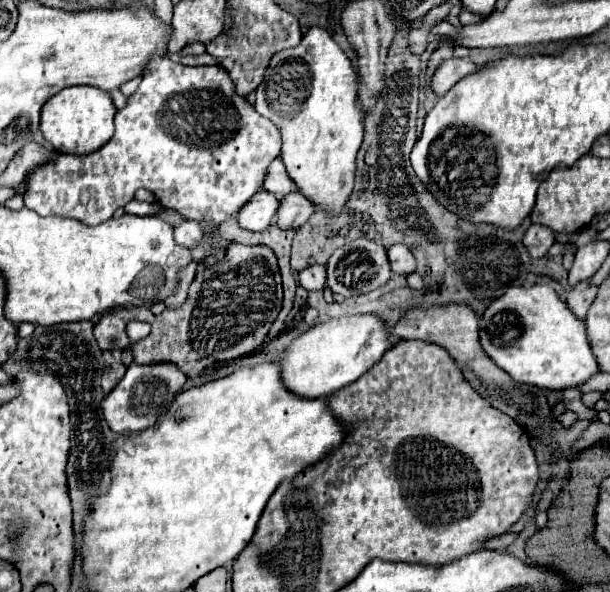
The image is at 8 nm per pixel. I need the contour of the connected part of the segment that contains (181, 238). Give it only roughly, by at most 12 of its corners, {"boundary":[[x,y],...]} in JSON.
{"boundary":[[195,221],[175,227],[175,241],[195,247],[205,231]]}

